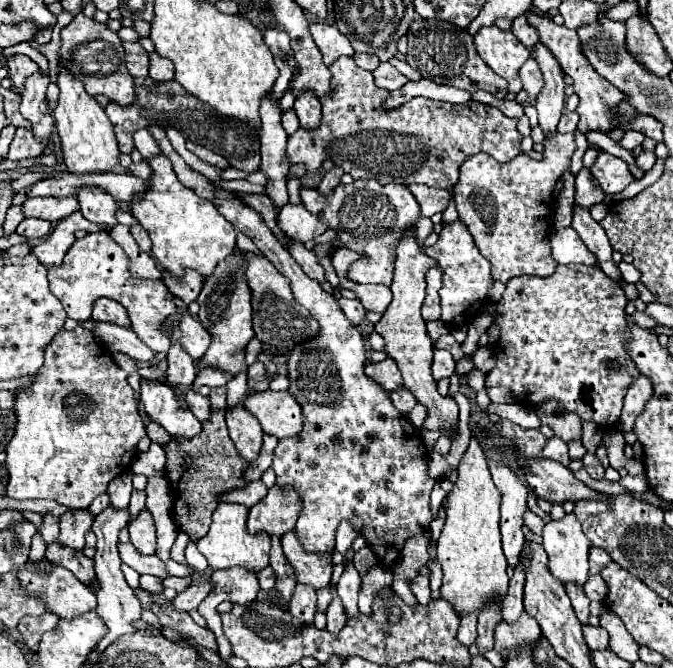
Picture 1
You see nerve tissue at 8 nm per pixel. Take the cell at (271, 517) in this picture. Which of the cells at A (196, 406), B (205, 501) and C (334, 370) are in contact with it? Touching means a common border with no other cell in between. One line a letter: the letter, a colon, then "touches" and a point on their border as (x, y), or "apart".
A: apart
B: apart
C: touches (297, 497)

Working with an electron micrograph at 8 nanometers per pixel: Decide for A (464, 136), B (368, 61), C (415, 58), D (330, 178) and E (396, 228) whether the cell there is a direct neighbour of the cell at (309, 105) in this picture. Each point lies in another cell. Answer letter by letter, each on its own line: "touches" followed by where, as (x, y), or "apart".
A: touches (319, 122)
B: apart
C: apart
D: apart
E: apart

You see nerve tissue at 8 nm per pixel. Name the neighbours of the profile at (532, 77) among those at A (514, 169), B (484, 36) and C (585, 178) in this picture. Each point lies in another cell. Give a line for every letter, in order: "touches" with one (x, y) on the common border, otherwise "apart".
A: apart
B: touches (518, 72)
C: apart

